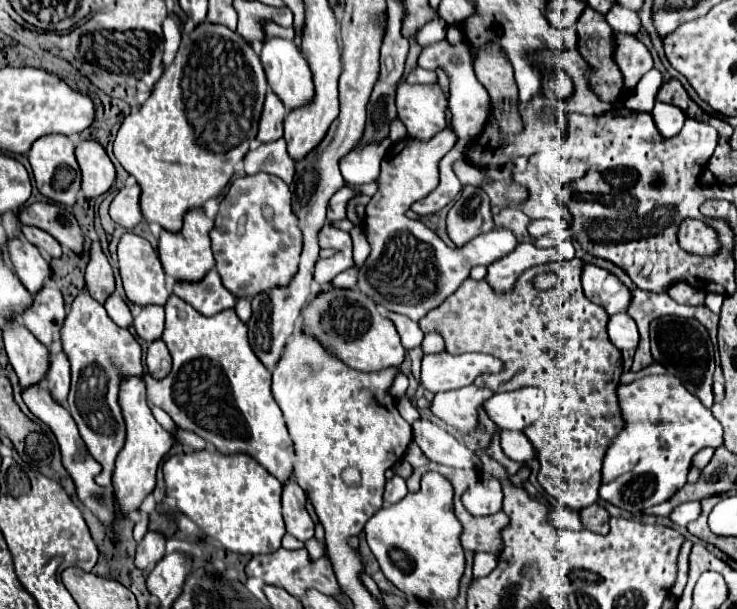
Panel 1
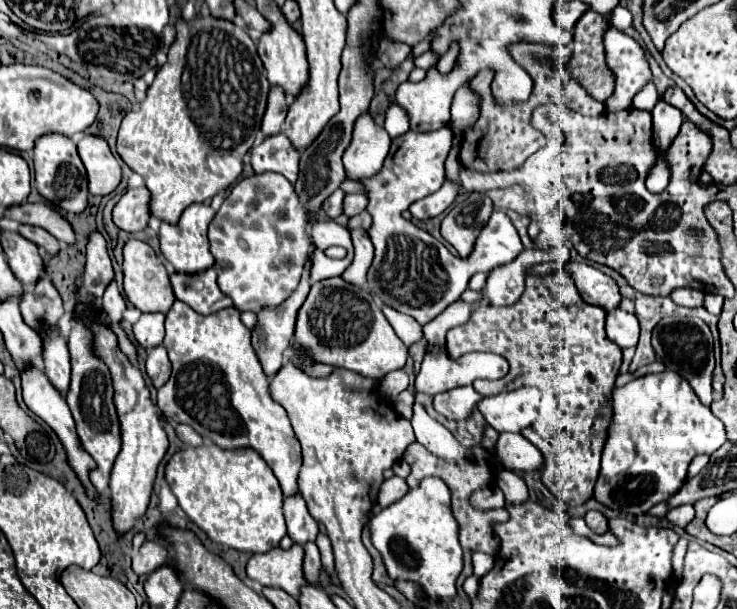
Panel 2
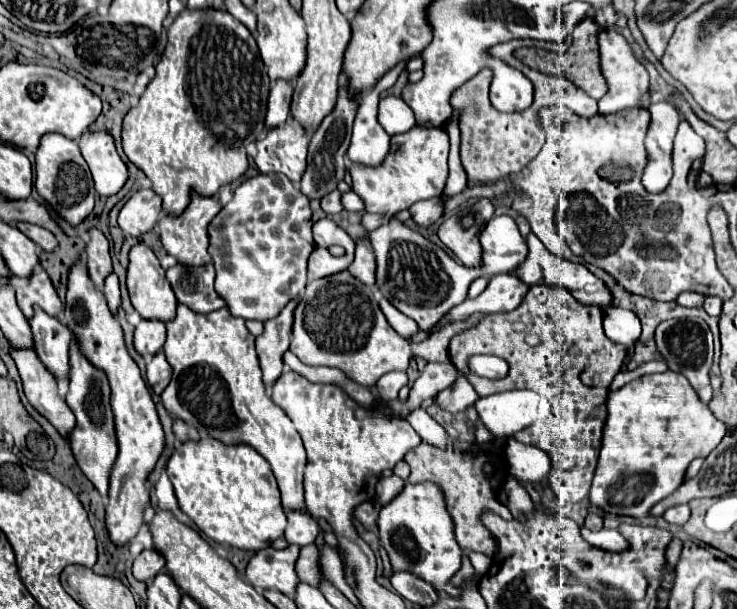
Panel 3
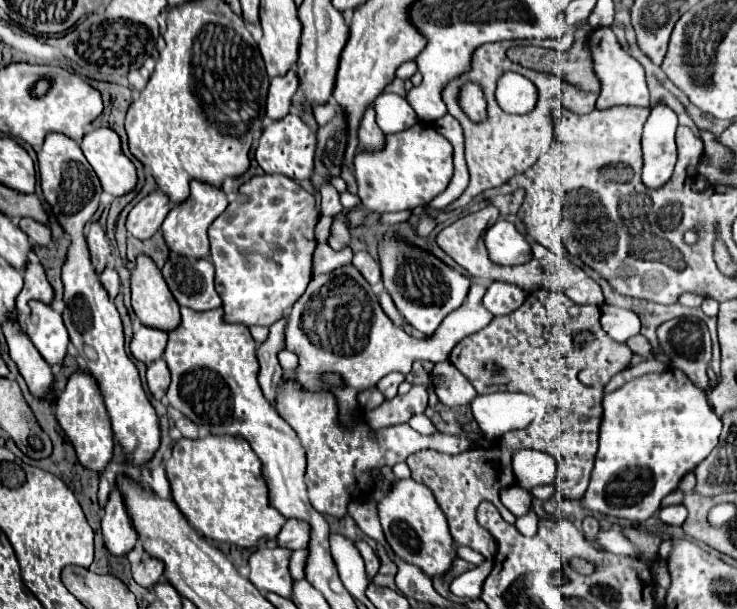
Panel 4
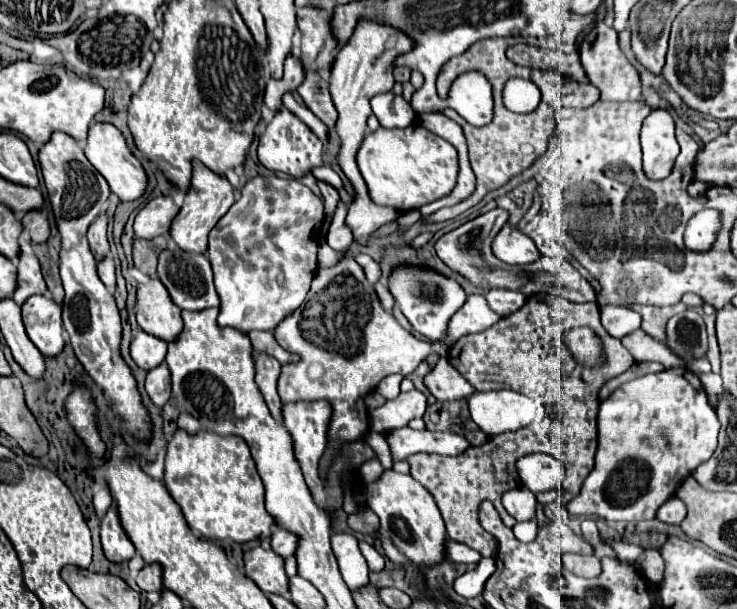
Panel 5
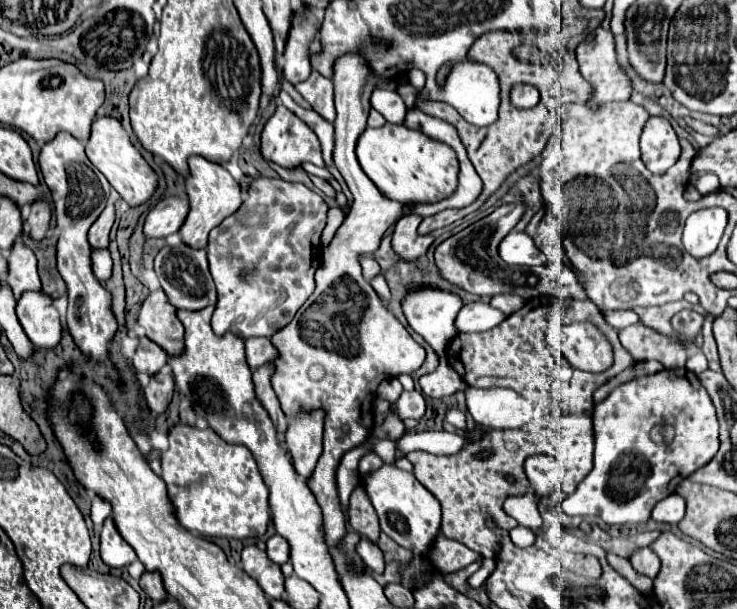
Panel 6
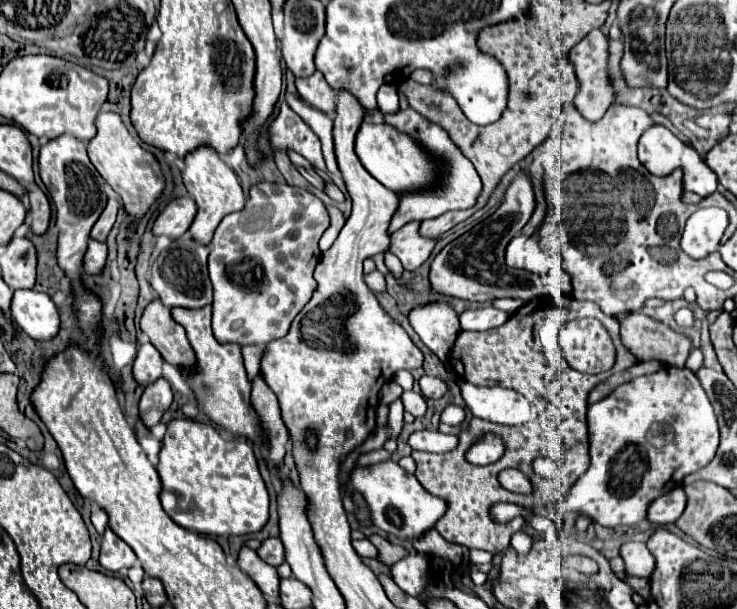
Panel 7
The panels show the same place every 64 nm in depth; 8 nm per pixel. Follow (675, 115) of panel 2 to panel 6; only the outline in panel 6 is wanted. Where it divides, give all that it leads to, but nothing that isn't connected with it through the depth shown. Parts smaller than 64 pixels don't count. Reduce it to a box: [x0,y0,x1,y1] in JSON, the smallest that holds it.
[640,116,680,174]

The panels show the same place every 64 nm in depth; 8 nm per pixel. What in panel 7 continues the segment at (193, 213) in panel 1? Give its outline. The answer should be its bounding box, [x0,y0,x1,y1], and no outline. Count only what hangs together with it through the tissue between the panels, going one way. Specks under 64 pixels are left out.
[182,146,244,244]

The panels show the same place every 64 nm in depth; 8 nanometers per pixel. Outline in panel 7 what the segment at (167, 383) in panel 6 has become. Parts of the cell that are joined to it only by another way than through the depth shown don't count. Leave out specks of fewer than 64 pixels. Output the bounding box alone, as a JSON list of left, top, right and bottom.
[140,378,172,428]

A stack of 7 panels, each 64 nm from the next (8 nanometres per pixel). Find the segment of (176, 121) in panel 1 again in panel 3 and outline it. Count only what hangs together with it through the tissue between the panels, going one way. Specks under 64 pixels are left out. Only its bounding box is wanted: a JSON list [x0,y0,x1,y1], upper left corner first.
[122,10,268,216]

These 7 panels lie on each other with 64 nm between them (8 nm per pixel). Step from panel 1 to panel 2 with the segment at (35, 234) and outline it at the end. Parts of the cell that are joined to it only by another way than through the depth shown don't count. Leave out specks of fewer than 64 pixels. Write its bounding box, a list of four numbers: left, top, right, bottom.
[18,226,60,256]

